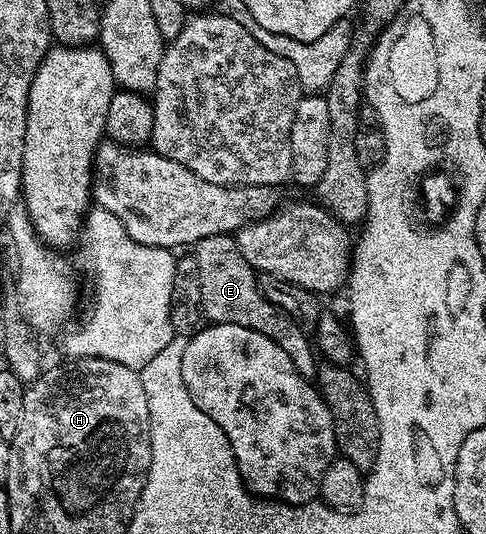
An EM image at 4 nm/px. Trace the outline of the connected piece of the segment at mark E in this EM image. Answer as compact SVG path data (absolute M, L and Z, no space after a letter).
M228 234L202 238L194 245L194 255L198 262L198 282L202 290L205 317L213 324L237 324L250 330L258 330L258 334L266 334L271 340L278 342L278 346L282 346L286 354L290 354L290 362L294 362L298 374L306 378L315 377L318 359L316 360L317 353L309 333L295 320L291 320L282 309L267 300L258 280L256 284L257 273L236 249L235 239Z

